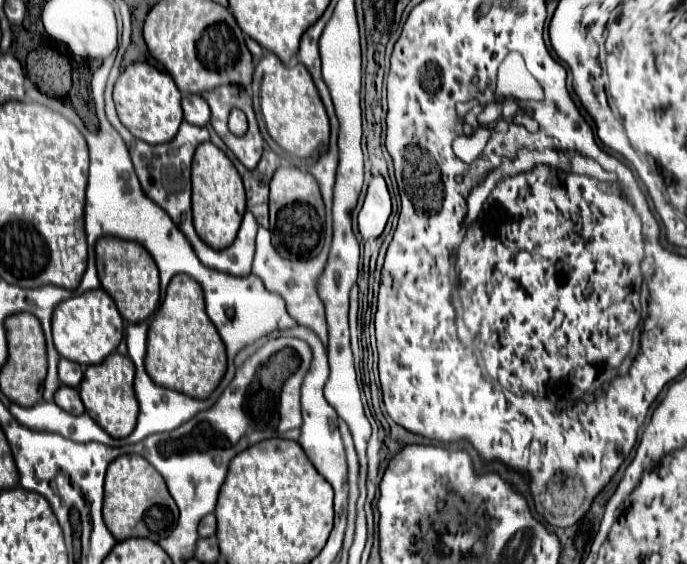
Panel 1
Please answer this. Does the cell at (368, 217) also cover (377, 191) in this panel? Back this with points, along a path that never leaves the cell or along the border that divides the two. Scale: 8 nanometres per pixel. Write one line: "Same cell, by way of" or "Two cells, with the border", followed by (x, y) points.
Same cell, by way of (374, 204)

